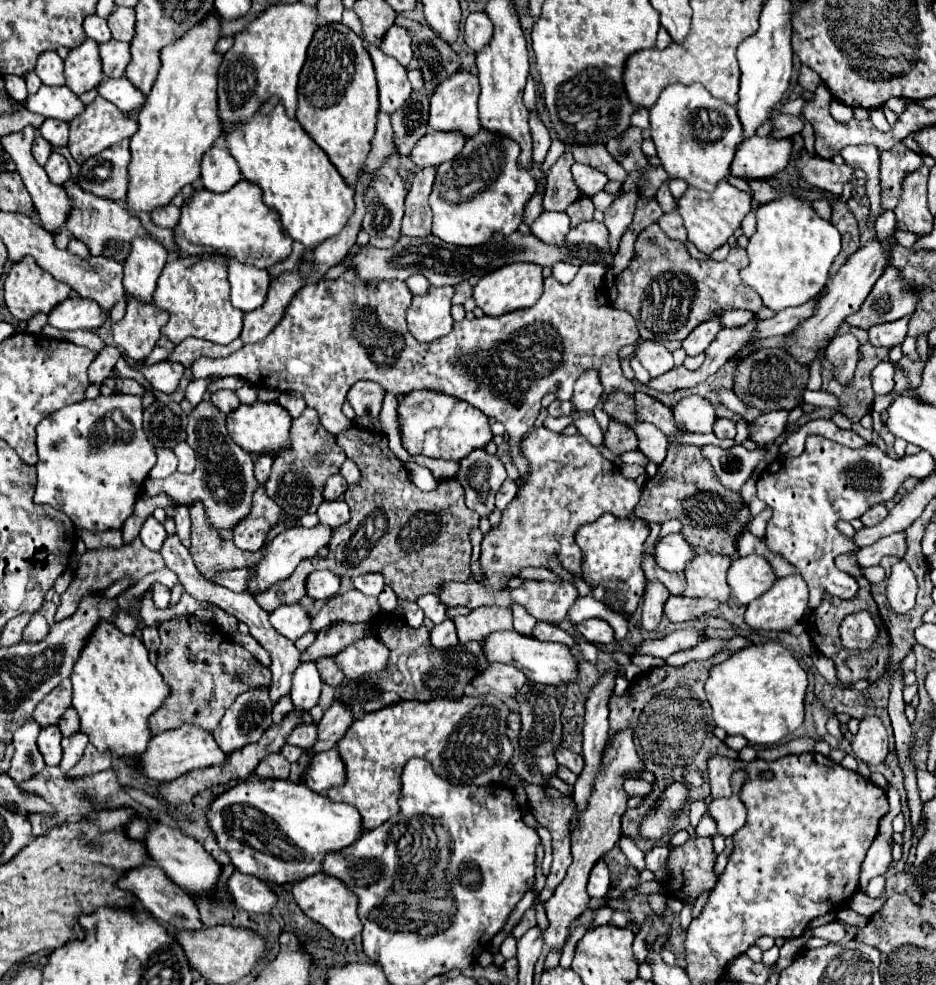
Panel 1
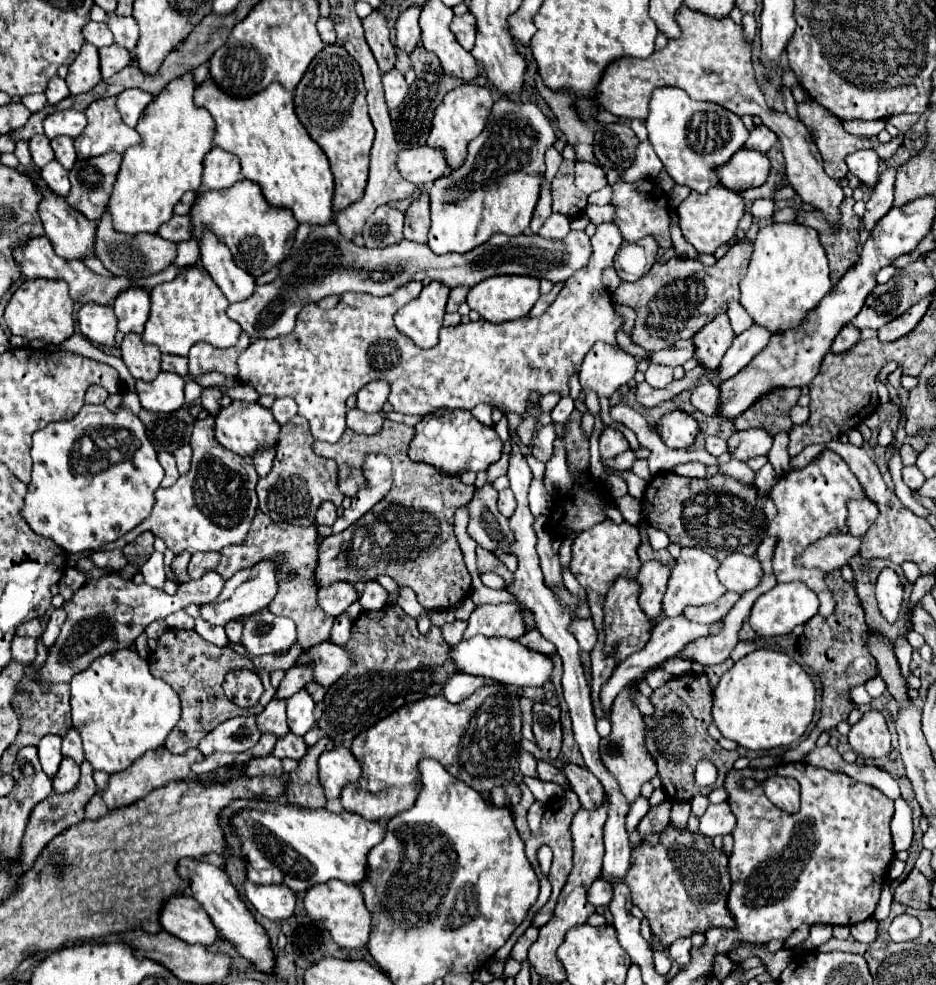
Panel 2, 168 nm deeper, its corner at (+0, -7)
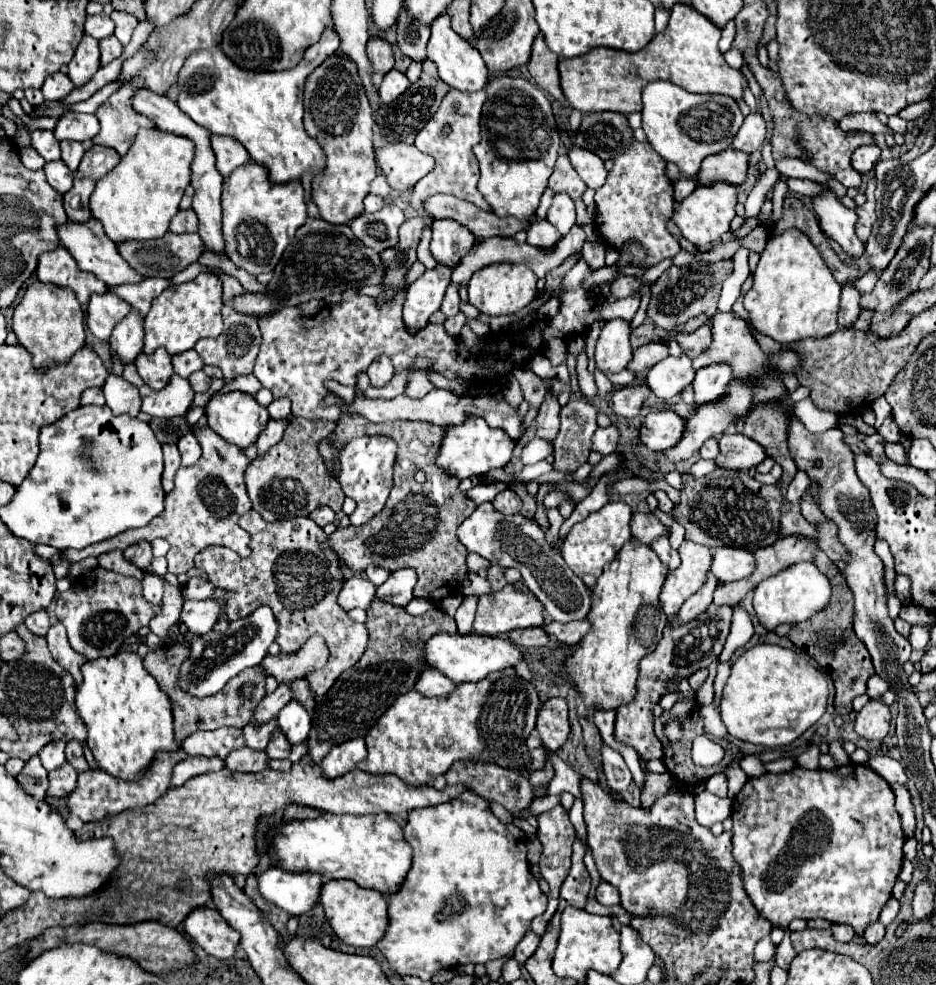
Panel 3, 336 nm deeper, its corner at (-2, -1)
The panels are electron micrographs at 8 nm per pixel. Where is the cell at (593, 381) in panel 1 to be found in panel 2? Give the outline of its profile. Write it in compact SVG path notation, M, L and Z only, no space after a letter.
M598 341L580 367L582 389L594 389L598 397L610 397L636 373L636 359L622 349Z

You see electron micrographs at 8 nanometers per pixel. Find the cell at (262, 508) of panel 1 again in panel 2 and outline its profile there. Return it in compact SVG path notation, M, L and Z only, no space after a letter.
M256 511L246 543L222 549L220 563L214 567L214 571L222 579L230 579L236 571L254 567L258 561L264 561L264 559L276 561L276 581L278 581L278 593L272 599L272 603L268 605L268 609L274 615L290 617L296 623L296 629L298 629L296 643L302 647L302 651L306 651L308 647L312 647L316 643L330 641L334 617L324 613L322 607L318 605L318 585L314 581L314 571L316 571L316 563L318 563L316 525L296 527L296 525L288 525L288 523L278 523L278 521L272 521L268 515Z

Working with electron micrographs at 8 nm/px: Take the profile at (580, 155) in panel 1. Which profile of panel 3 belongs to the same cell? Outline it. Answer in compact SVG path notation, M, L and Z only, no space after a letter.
M536 37L532 47L532 59L528 63L528 71L536 85L548 91L564 109L568 109L566 97L560 87L560 71L558 71L558 55L554 55L542 37Z

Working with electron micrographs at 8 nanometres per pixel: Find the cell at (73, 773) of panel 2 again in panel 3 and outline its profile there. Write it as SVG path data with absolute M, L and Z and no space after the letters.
M64 763L62 767L50 771L50 787L48 787L48 795L56 797L56 799L68 795L70 791L74 791L76 779L78 779L78 773L74 771L74 767L70 767L70 763Z

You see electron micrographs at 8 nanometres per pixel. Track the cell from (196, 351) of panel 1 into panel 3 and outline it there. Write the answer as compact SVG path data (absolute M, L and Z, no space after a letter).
M232 311L232 335L222 333L216 339L200 339L194 349L206 365L220 367L226 379L248 375L260 349L258 319Z

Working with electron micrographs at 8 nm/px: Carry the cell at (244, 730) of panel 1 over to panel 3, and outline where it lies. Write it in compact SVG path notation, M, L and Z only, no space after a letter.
M220 727L218 731L198 731L196 735L190 735L182 747L192 757L226 757L232 749L240 749L246 745L240 727Z

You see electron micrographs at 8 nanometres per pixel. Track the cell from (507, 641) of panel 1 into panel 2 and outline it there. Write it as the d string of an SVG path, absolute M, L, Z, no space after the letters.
M476 635L450 647L448 655L458 673L478 675L478 677L494 679L498 683L516 685L516 687L540 687L550 679L550 673L552 673L552 661L546 655L532 653L530 649L524 649L518 641L506 639L506 637L488 639L484 635Z

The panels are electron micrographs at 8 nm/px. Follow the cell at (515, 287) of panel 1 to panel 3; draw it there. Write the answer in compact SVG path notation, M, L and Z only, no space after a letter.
M498 263L492 267L484 267L476 271L468 283L468 301L474 307L478 307L482 313L488 313L492 317L494 315L512 315L534 301L534 297L538 295L536 281L538 277L532 273L532 270L522 265Z

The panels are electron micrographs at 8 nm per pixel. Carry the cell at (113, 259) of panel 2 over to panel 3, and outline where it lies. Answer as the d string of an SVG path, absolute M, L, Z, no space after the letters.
M166 233L162 239L150 239L150 241L130 241L130 243L118 243L118 251L120 255L128 261L130 267L134 267L140 275L144 277L172 277L174 273L182 271L184 267L188 267L190 263L196 263L200 253L204 251L202 239L198 233L184 233L184 235L176 235L176 233Z

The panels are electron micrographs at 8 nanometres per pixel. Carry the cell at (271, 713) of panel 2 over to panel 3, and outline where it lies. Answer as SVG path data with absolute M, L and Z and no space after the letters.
M270 719L270 723L262 723L262 725L254 725L248 723L242 731L246 737L246 747L250 749L266 749L266 743L270 741L270 735L278 729L278 719Z

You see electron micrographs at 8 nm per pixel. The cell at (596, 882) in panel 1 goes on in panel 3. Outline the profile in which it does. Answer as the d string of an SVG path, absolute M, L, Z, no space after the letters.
M600 881L598 887L596 887L596 899L602 905L616 905L616 903L620 903L620 893L614 885L610 885L606 881Z

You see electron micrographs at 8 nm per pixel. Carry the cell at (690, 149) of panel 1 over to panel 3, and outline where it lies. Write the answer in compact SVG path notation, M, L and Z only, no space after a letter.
M652 81L642 91L642 129L652 149L664 159L678 165L682 175L696 177L708 155L730 147L744 115L738 103L726 95L696 95L668 81Z

